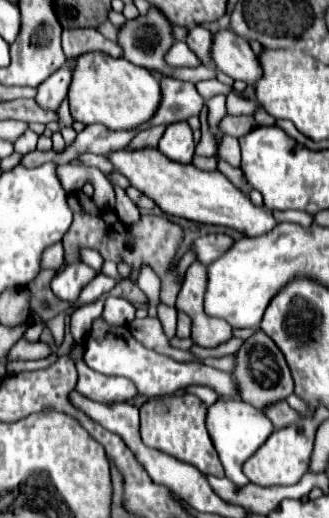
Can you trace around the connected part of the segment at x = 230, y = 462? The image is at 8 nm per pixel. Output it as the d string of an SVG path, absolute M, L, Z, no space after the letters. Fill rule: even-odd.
M217 400L213 406L209 406L205 424L207 424L207 432L215 444L215 450L219 454L219 460L225 468L225 476L237 486L249 484L249 478L243 474L241 466L271 436L273 422L261 410L253 408L251 404L247 404L243 400Z

